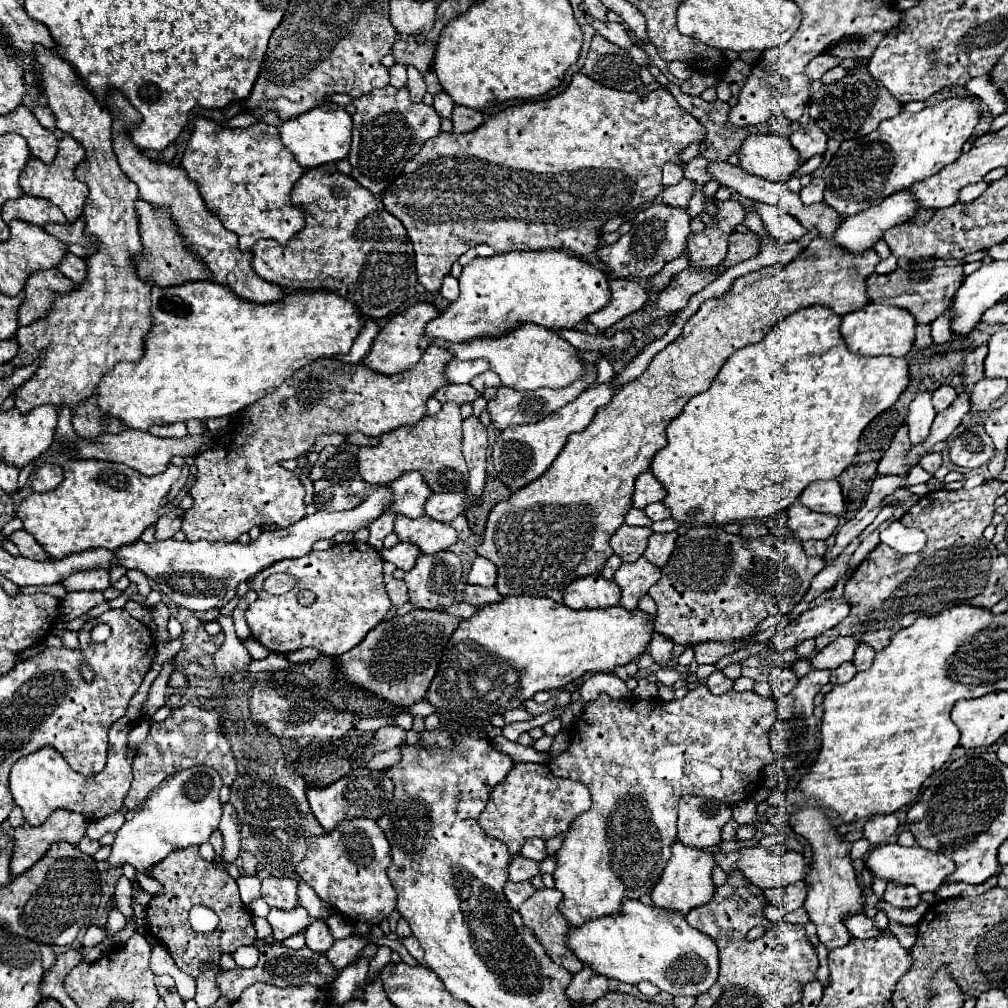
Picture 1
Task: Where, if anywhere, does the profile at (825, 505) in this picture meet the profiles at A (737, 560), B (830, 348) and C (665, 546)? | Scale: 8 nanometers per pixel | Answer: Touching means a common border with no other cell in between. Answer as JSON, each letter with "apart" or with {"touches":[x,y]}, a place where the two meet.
{"A":"apart","B":{"touches":[815,481]},"C":"apart"}

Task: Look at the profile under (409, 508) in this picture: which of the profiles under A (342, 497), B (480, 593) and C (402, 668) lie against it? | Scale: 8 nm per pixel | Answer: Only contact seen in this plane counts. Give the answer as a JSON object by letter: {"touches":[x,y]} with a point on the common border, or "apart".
{"A":"apart","B":"apart","C":"apart"}

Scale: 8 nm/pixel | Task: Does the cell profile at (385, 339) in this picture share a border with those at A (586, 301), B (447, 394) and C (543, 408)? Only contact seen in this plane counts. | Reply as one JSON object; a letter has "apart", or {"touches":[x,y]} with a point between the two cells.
{"A":{"touches":[426,325]},"B":"apart","C":"apart"}

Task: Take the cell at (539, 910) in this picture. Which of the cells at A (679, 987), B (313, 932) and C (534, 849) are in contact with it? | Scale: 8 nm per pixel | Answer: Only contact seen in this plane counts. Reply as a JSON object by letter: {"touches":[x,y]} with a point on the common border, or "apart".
{"A":{"touches":[570,949]},"B":"apart","C":"apart"}

